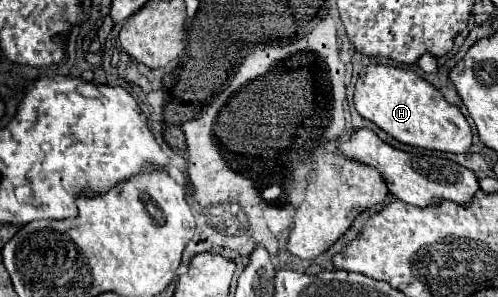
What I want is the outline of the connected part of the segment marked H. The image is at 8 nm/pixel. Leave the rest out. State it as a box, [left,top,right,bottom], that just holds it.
[355,65,471,153]

